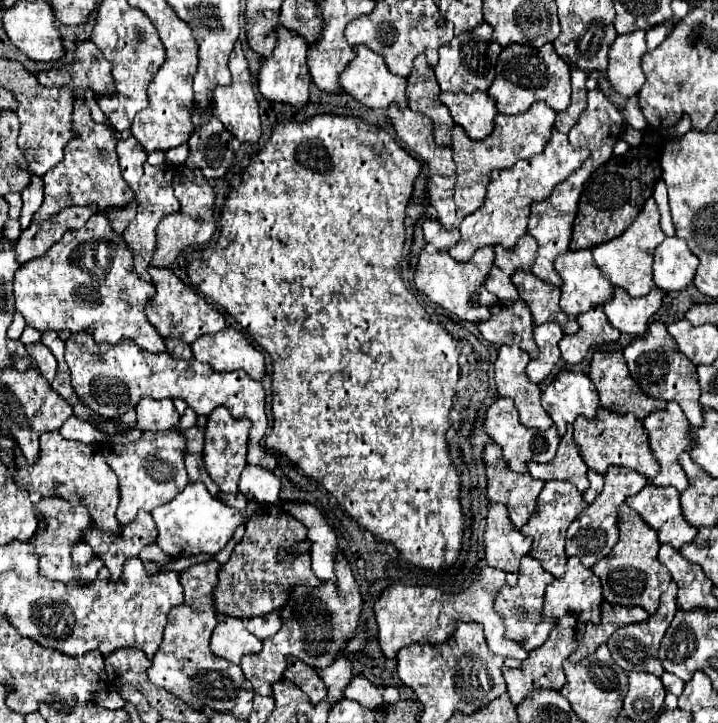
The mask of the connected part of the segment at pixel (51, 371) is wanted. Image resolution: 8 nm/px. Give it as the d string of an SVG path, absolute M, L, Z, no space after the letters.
M41 342L27 346L27 350L29 350L31 360L33 360L35 366L39 368L39 372L47 378L47 382L53 382L55 372L57 372L57 360L55 360L55 356L51 354L51 350L45 348Z

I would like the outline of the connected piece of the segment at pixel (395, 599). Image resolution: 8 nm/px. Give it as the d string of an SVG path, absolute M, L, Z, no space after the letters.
M485 566L479 570L479 574L471 582L471 586L459 594L449 594L449 592L425 594L425 588L405 586L405 584L387 586L373 608L375 620L377 620L377 638L379 638L379 646L381 646L383 654L387 658L395 658L397 650L401 650L403 646L409 646L413 642L435 642L435 644L445 642L453 634L455 622L463 620L463 622L483 624L485 638L487 638L489 650L493 654L525 660L527 650L523 650L517 642L507 640L503 636L503 632L505 632L503 620L493 610L493 598L501 590L503 584L505 584L505 572Z

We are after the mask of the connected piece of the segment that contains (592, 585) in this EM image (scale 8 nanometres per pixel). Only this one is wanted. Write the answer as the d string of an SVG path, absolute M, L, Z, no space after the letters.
M569 558L567 560L567 568L565 574L557 580L553 580L547 586L545 592L545 606L543 606L543 618L561 618L565 614L573 614L579 622L599 622L601 616L601 582L599 578L585 566L581 566L581 562L577 562L577 558Z

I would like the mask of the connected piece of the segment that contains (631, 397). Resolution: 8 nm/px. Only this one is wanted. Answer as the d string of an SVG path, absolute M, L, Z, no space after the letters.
M615 350L615 352L595 352L595 354L593 354L593 360L591 360L589 378L593 380L593 384L595 384L595 388L597 388L601 406L605 406L605 408L609 408L609 410L613 410L613 412L633 414L635 418L643 420L647 414L665 408L665 402L655 400L655 398L649 398L649 396L637 386L637 382L633 382L633 378L631 378L631 374L629 374L629 368L627 368L627 362L625 362L621 350Z

